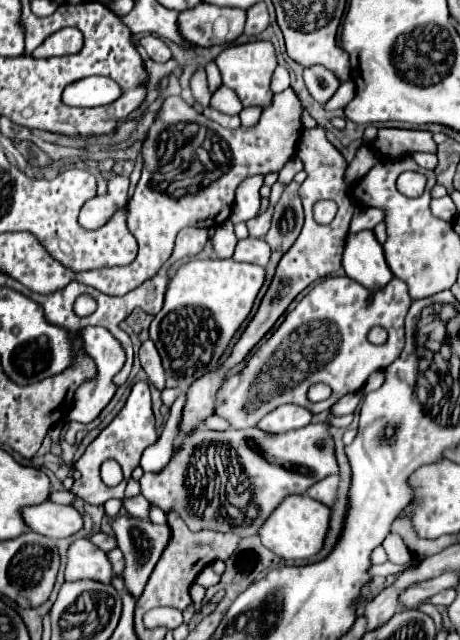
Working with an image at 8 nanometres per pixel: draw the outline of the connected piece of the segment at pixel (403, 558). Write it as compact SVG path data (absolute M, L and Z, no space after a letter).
M389 533L389 535L385 537L385 541L383 541L383 547L385 547L387 557L389 557L391 563L403 565L407 571L417 569L417 565L413 565L413 561L411 561L411 559L413 559L411 553L407 551L407 547L405 547L405 543L403 543L403 539L401 539L399 535Z

